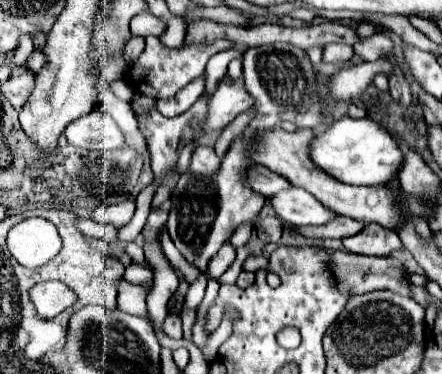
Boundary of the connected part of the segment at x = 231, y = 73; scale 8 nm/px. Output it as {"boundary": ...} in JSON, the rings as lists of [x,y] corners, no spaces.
{"boundary":[[[236,57],[236,59],[230,61],[226,79],[230,79],[230,81],[240,81],[242,79],[242,57]]]}

